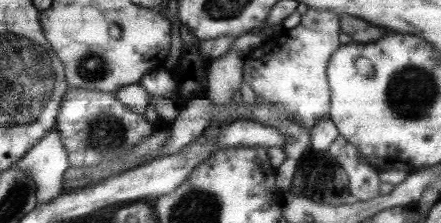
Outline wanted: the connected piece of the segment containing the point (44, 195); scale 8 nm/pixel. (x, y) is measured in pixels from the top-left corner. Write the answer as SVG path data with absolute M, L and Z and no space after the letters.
M55 129L52 132L48 132L48 136L17 163L22 172L29 172L33 178L37 179L37 184L39 185L39 206L44 206L44 204L56 200L65 193L67 174L72 168L69 154L68 147L64 143L64 137L60 135L59 130Z

